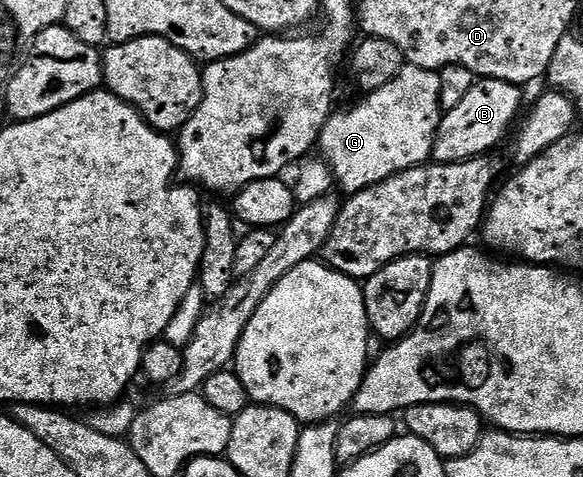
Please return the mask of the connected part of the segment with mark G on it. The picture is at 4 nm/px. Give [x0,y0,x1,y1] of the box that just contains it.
[316,65,444,193]

